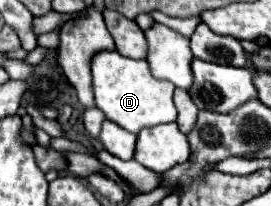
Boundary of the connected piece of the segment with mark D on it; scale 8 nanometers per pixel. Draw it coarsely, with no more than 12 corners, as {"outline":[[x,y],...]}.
{"outline":[[92,58],[96,106],[138,134],[176,122],[174,84],[146,60]]}

